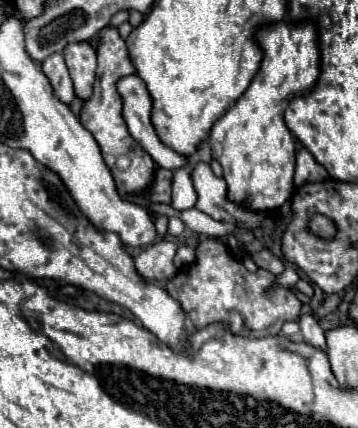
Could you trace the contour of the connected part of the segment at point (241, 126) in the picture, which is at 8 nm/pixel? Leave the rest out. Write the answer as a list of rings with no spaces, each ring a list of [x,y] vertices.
[[[277,22],[265,26],[257,32],[257,42],[263,48],[263,62],[253,82],[245,94],[215,122],[207,138],[213,158],[223,166],[223,178],[227,182],[229,200],[249,206],[249,210],[279,210],[293,194],[293,174],[295,174],[295,140],[283,122],[283,112],[287,104],[299,92],[311,92],[319,76],[319,50],[317,50],[317,32],[311,22]]]

